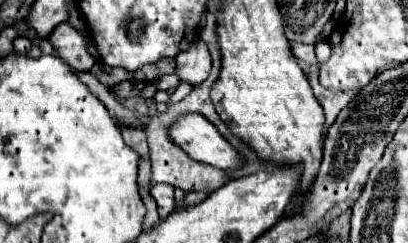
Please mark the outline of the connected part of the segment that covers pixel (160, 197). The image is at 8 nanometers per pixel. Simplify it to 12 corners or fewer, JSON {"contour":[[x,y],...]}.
{"contour":[[154,184],[150,194],[158,204],[160,218],[176,208],[174,188]]}

